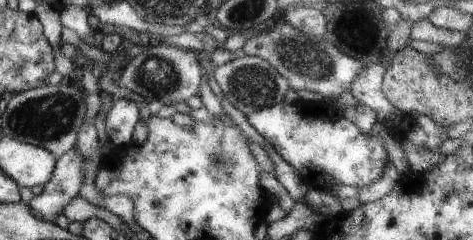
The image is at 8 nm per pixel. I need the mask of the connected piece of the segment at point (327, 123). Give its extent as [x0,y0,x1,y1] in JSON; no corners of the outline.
[247,99,389,189]

